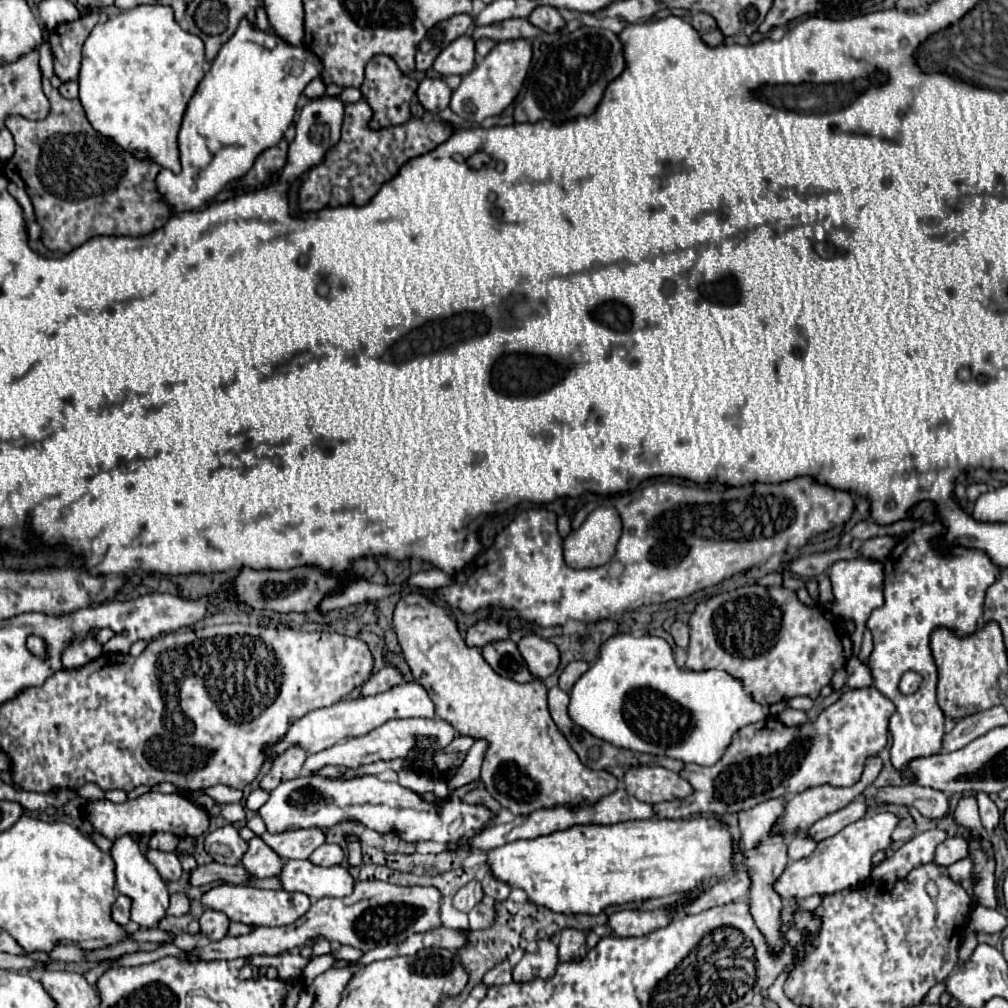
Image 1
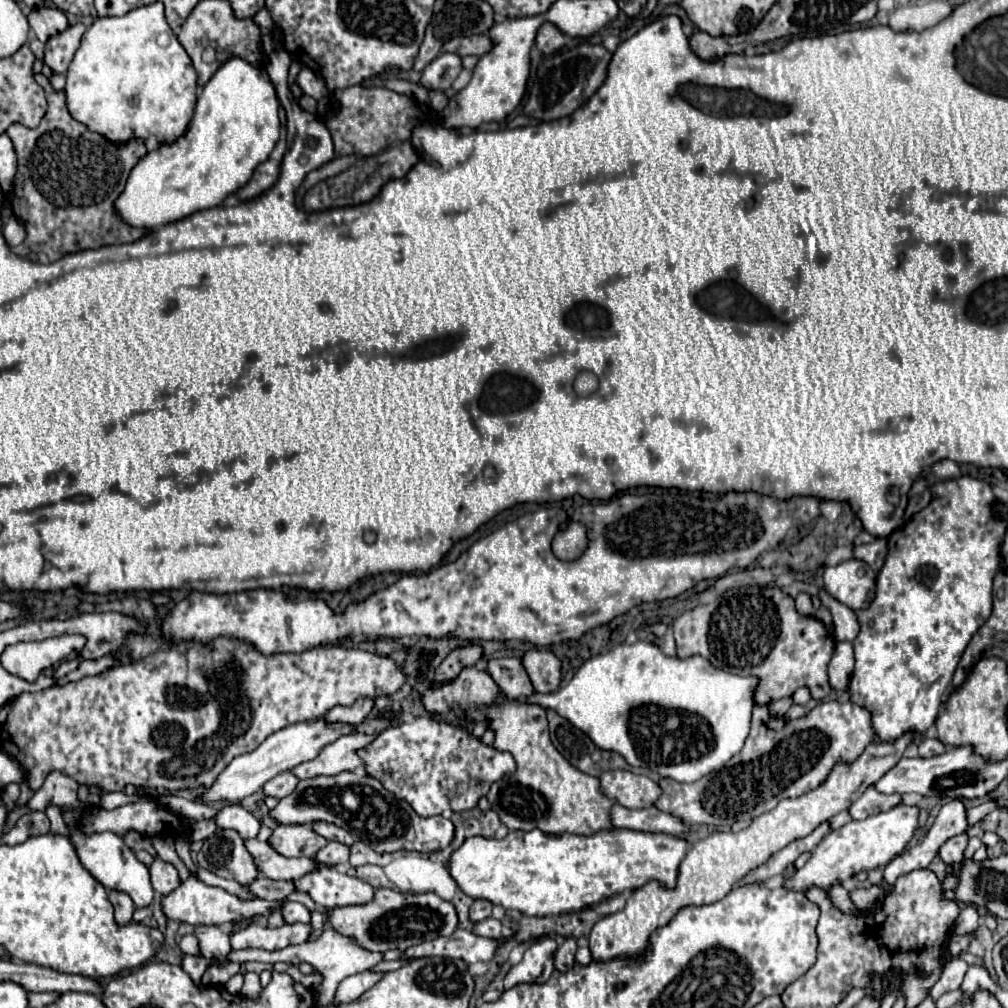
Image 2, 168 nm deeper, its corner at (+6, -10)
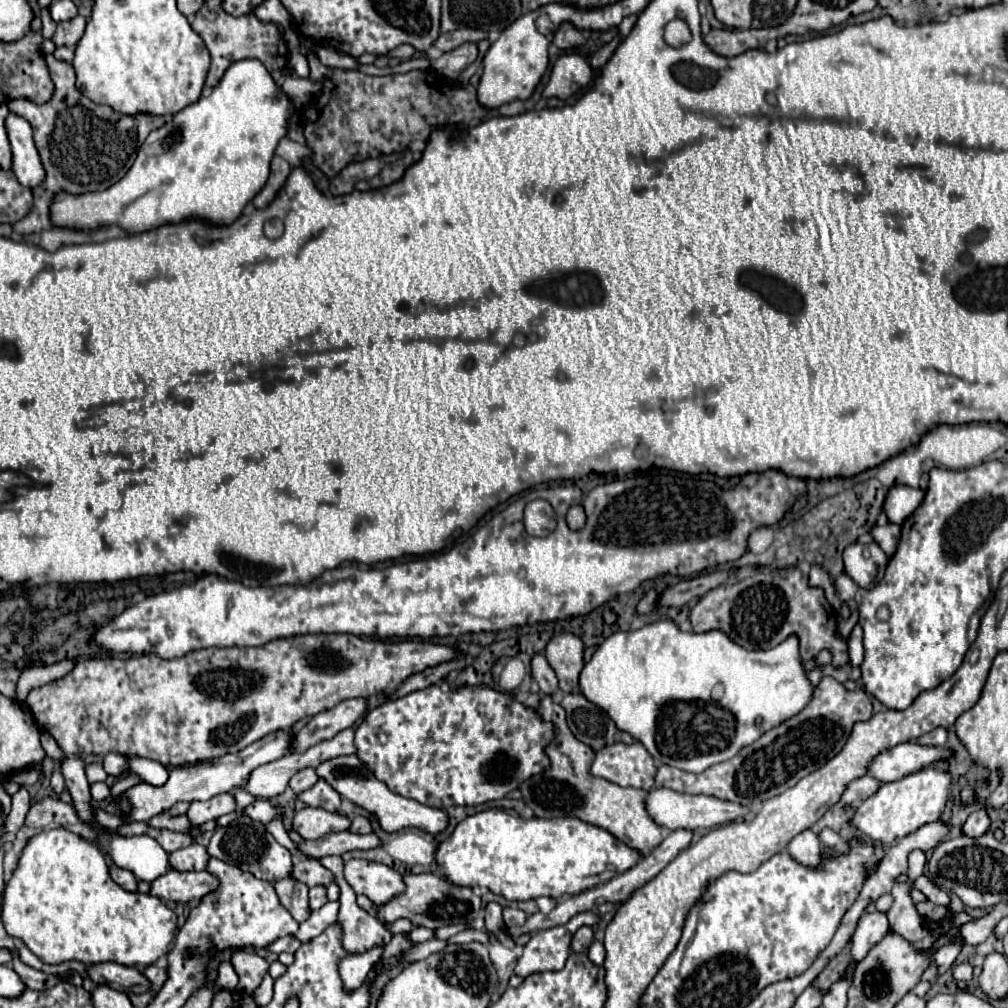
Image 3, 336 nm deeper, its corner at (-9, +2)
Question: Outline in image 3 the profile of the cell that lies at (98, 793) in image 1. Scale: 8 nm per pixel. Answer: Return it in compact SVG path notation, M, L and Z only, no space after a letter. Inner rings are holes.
M92 762L92 764L88 764L86 776L88 776L88 782L90 782L90 784L102 782L104 776L106 776L106 772L104 772L104 768L102 768L102 762Z

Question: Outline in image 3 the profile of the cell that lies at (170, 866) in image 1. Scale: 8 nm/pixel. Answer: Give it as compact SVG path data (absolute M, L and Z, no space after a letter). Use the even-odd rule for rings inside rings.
M192 842L188 848L180 848L170 854L170 866L180 872L184 872L184 870L200 872L206 868L208 860L210 860L210 856L208 856L206 848L196 842Z

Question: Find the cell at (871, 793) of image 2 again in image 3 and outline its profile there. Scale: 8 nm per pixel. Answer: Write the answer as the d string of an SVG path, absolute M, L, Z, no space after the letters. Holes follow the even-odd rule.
M872 776L856 778L856 780L852 780L852 782L846 786L840 802L842 802L842 804L858 804L858 802L866 800L868 796L872 796L872 792L876 792L878 786L880 786L880 782L878 782L878 780L872 780Z

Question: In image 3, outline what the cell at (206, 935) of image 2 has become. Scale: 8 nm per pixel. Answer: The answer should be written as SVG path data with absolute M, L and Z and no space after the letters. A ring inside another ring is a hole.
M252 950L234 952L232 966L236 968L236 974L240 976L240 982L238 982L236 990L232 992L234 1000L238 1000L240 996L246 996L246 994L252 994L260 986L262 978L268 972L268 962Z

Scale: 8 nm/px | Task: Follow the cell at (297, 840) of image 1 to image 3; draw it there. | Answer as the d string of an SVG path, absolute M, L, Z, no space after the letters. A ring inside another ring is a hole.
M306 806L294 816L294 830L304 840L316 840L328 832L342 832L348 830L352 824L350 816L328 812L324 808Z

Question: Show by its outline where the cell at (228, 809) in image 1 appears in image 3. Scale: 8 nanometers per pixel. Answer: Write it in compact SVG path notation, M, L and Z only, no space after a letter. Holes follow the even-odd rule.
M350 830L328 834L318 840L306 840L302 844L298 844L298 848L312 858L320 858L320 856L328 856L328 854L342 856L348 850L368 850L368 848L378 848L378 846L382 846L382 840L378 838L378 834L374 834L374 832L354 834Z

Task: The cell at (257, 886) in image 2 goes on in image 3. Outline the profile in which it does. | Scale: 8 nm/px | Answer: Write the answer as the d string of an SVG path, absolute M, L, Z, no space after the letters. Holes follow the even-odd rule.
M302 860L302 862L296 862L294 864L294 872L292 872L292 878L308 884L308 886L316 886L316 884L322 884L322 886L328 886L332 880L334 880L334 874L324 868L318 860Z

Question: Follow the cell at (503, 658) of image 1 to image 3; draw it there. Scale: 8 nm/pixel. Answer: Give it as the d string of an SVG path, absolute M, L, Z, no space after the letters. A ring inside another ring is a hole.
M536 654L532 658L532 676L540 688L542 694L554 694L558 690L558 678L550 664L546 664L546 658L542 654Z

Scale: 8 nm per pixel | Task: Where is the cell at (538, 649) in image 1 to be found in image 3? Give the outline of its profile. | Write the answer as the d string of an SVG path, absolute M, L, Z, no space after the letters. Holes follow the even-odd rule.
M558 634L548 642L544 654L560 680L560 690L578 692L578 676L584 666L584 642L574 634Z

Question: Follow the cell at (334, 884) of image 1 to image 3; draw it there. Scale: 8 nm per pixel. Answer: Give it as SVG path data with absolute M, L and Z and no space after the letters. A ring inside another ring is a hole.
M348 860L344 864L344 878L356 894L368 896L376 906L384 906L406 888L400 872L370 860Z

